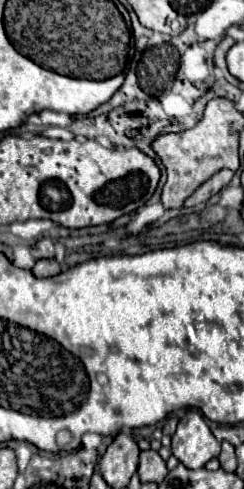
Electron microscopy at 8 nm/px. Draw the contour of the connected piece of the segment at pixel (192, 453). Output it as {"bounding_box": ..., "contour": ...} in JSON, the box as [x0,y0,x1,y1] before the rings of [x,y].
{"bounding_box":[172,411,220,469],"contour":[[[188,411],[172,437],[172,455],[188,469],[202,469],[210,459],[218,457],[220,443],[198,411]]]}

